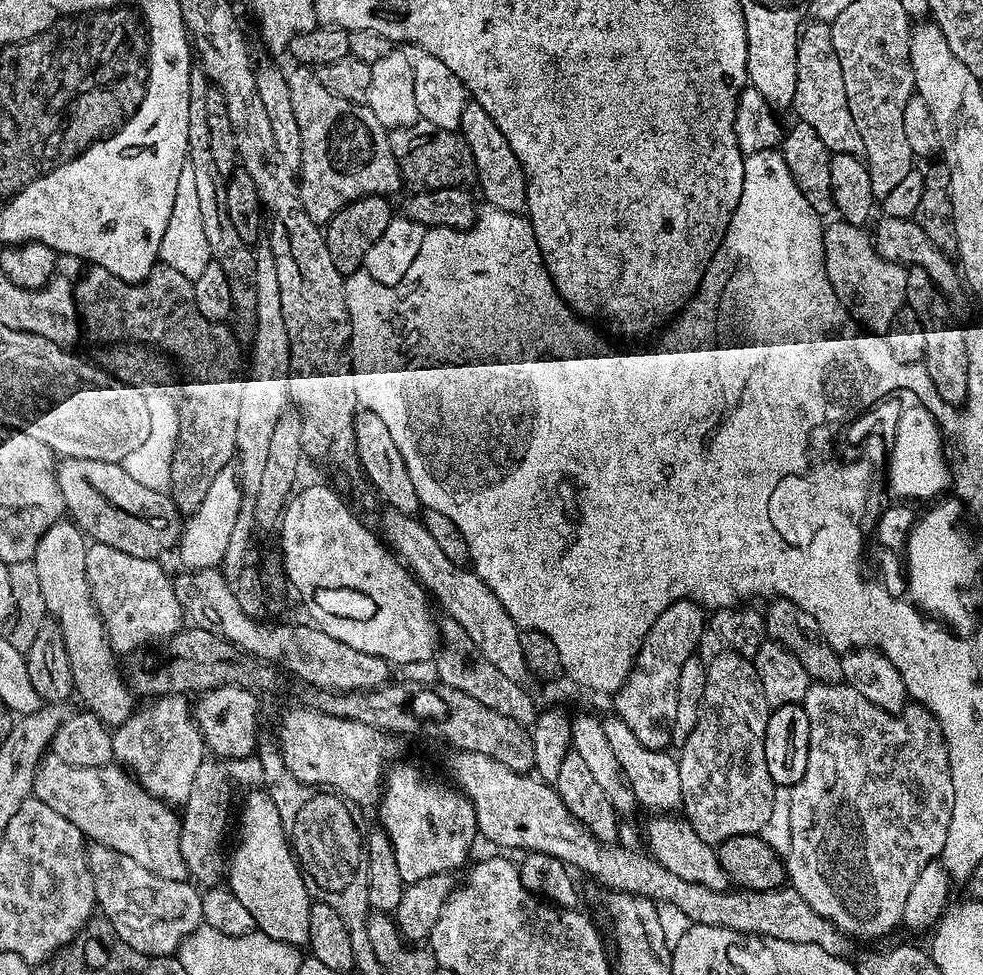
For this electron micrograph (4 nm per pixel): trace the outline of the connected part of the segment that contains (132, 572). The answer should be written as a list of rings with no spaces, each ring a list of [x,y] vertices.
[[[112,542],[89,543],[86,554],[86,578],[92,591],[92,600],[108,631],[108,641],[112,644],[112,651],[117,654],[131,654],[143,649],[151,640],[163,642],[169,636],[180,631],[182,627],[182,613],[180,603],[176,597],[173,577],[164,573],[162,563],[147,558],[136,558],[133,554],[123,553]]]

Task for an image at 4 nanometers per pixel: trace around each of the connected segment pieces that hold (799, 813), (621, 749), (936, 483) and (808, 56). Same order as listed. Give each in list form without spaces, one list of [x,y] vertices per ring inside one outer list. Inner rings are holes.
[[[812,682],[803,698],[806,718],[810,722],[810,746],[806,758],[806,774],[792,788],[790,794],[790,850],[786,857],[786,876],[790,887],[807,902],[814,911],[822,914],[831,924],[849,937],[884,936],[895,924],[904,918],[906,898],[910,898],[910,889],[918,882],[918,874],[935,863],[944,852],[946,839],[949,838],[950,822],[954,810],[954,782],[948,767],[948,754],[944,747],[944,731],[927,708],[912,702],[904,711],[897,714],[887,712],[874,702],[866,702],[858,690],[843,682]]]
[[[609,714],[603,717],[602,723],[606,730],[606,739],[610,741],[610,747],[614,749],[614,755],[618,758],[626,778],[636,795],[636,803],[641,809],[649,808],[652,814],[676,814],[682,808],[682,774],[680,773],[680,761],[671,751],[659,748],[647,748],[634,738],[634,730],[626,726],[619,716]]]
[[[906,406],[904,418],[906,420],[902,423],[901,437],[896,440],[892,478],[886,482],[886,498],[890,494],[894,498],[908,498],[910,494],[910,498],[918,501],[914,506],[920,508],[925,502],[932,500],[931,496],[939,497],[940,491],[948,494],[948,491],[951,493],[955,489],[957,475],[955,471],[936,472],[936,467],[940,464],[940,456],[936,453],[935,436],[946,436],[952,428],[945,419],[933,418],[921,411],[920,408],[910,409]]]
[[[805,23],[799,38],[796,55],[798,82],[791,106],[791,111],[796,112],[795,119],[813,128],[818,138],[826,142],[829,152],[863,157],[862,134],[858,134],[858,126],[854,126],[854,118],[850,118],[850,106],[846,102],[846,86],[842,86],[842,66],[838,62],[838,54],[834,54],[831,23]]]

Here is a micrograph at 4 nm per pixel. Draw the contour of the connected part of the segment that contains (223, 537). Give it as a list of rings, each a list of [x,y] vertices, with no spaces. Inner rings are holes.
[[[229,466],[223,468],[214,478],[214,483],[210,486],[206,498],[202,498],[202,506],[187,517],[188,525],[183,525],[182,531],[178,537],[178,548],[180,544],[180,560],[184,563],[183,567],[188,570],[197,568],[214,568],[221,565],[223,555],[226,554],[226,544],[229,541],[230,532],[238,525],[240,519],[240,496],[242,497],[242,485],[238,479],[238,472],[235,467]]]

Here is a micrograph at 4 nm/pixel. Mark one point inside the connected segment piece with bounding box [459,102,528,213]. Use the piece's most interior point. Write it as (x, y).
(501, 179)

